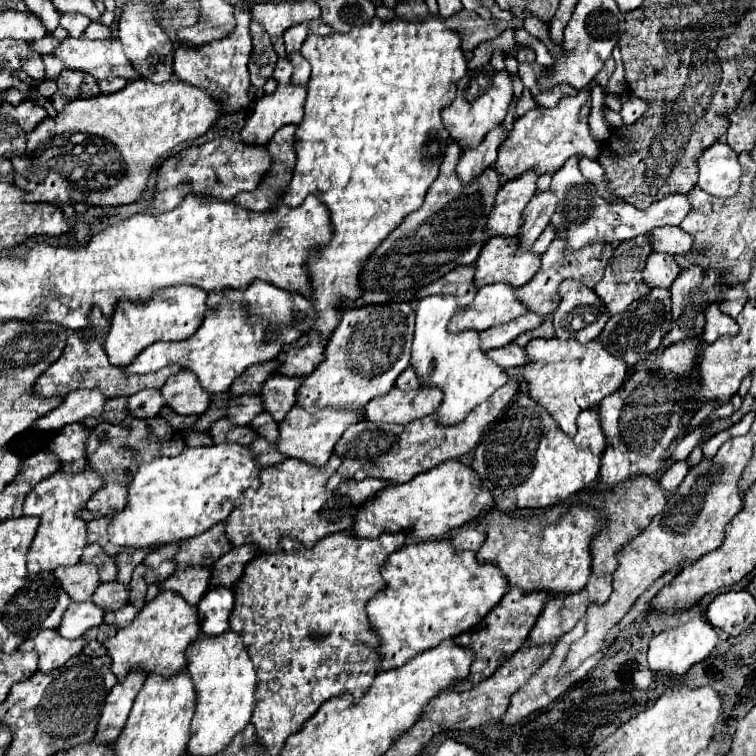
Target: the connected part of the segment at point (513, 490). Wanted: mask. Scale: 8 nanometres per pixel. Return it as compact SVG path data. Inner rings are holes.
M519 394L483 432L471 468L491 490L495 510L545 510L567 504L597 480L603 450L605 436L597 410L581 412L577 418L577 434L569 438L557 428L545 408L535 404L527 394Z

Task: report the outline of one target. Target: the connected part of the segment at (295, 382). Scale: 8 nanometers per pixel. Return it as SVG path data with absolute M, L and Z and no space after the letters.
M271 376L269 380L265 380L261 390L265 412L269 412L273 420L281 422L285 414L295 406L299 386L301 386L301 378Z

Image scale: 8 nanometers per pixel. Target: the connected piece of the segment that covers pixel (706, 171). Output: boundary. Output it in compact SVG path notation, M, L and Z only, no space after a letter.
M721 142L711 144L699 158L699 186L719 198L731 198L739 192L741 182L741 164L737 154Z

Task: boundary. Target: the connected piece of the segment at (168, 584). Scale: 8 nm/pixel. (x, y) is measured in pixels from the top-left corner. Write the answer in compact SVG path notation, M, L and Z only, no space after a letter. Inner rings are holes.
M189 566L185 570L175 570L173 576L163 580L159 584L159 592L165 592L165 590L177 592L179 596L185 598L187 604L197 606L201 596L205 596L205 592L209 590L209 578L211 578L211 572L207 568Z

